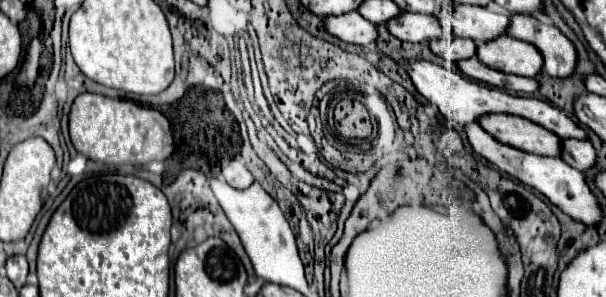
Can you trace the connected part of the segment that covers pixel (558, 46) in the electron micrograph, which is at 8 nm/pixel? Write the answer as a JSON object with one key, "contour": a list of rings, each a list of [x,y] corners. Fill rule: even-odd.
{"contour":[[[511,16],[509,36],[531,42],[545,58],[545,72],[553,78],[569,78],[577,66],[577,50],[573,42],[553,24],[545,24],[537,16]]]}

